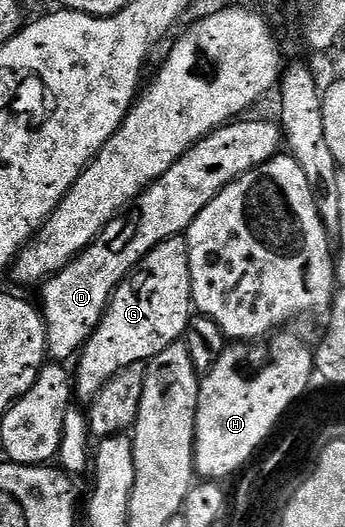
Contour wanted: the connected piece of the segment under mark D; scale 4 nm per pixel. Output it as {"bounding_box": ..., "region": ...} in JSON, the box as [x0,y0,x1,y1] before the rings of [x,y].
{"bounding_box":[39,118,283,362],"region":[[[238,118],[221,128],[216,128],[211,135],[203,137],[198,144],[193,145],[191,150],[187,150],[174,162],[171,170],[167,170],[167,174],[160,176],[150,188],[137,195],[136,200],[125,211],[119,213],[93,239],[93,243],[88,244],[69,265],[40,285],[39,311],[45,320],[45,351],[50,361],[69,362],[80,353],[99,326],[101,319],[105,317],[113,291],[133,273],[134,266],[140,260],[147,258],[147,254],[155,250],[155,246],[167,242],[172,236],[184,234],[191,226],[191,222],[199,218],[203,206],[211,202],[211,198],[215,198],[227,185],[235,182],[243,174],[259,167],[282,151],[283,133],[280,123],[273,121],[272,124],[269,120],[249,119]]]}

